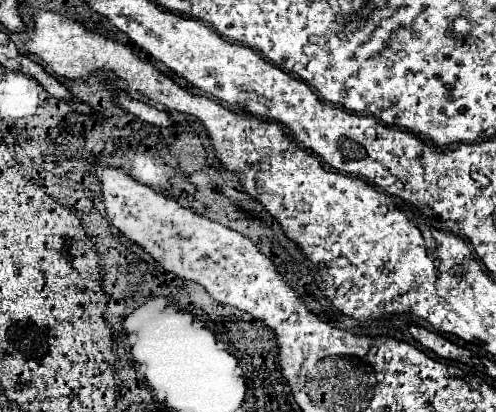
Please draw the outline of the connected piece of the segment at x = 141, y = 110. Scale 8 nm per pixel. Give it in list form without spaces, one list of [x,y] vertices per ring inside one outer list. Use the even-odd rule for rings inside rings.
[[[125,92],[117,94],[117,104],[119,104],[123,110],[135,114],[135,116],[137,116],[139,120],[143,120],[143,122],[149,122],[149,124],[155,124],[155,126],[171,126],[171,118],[169,118],[167,112],[161,112],[161,110],[149,106],[149,104],[137,102],[137,100],[129,98]]]

